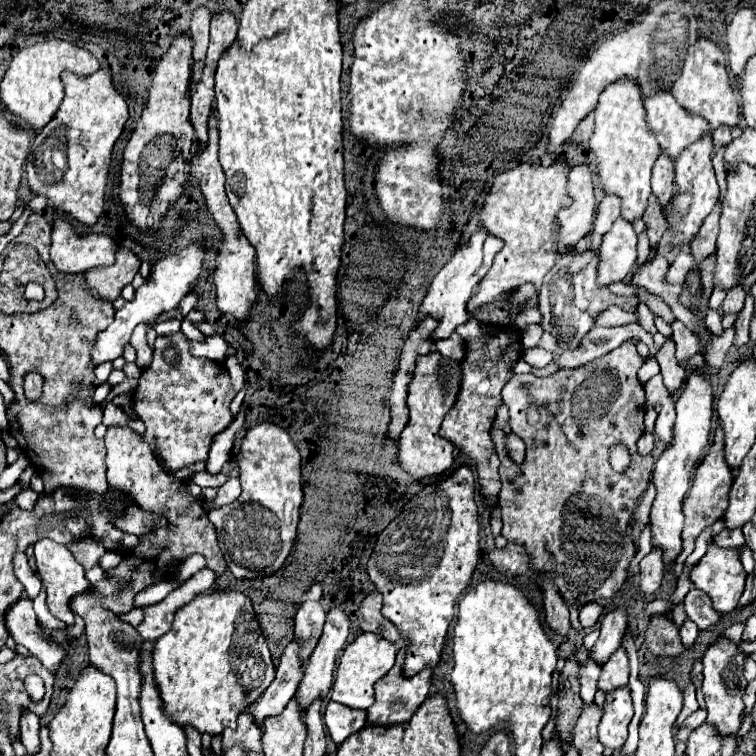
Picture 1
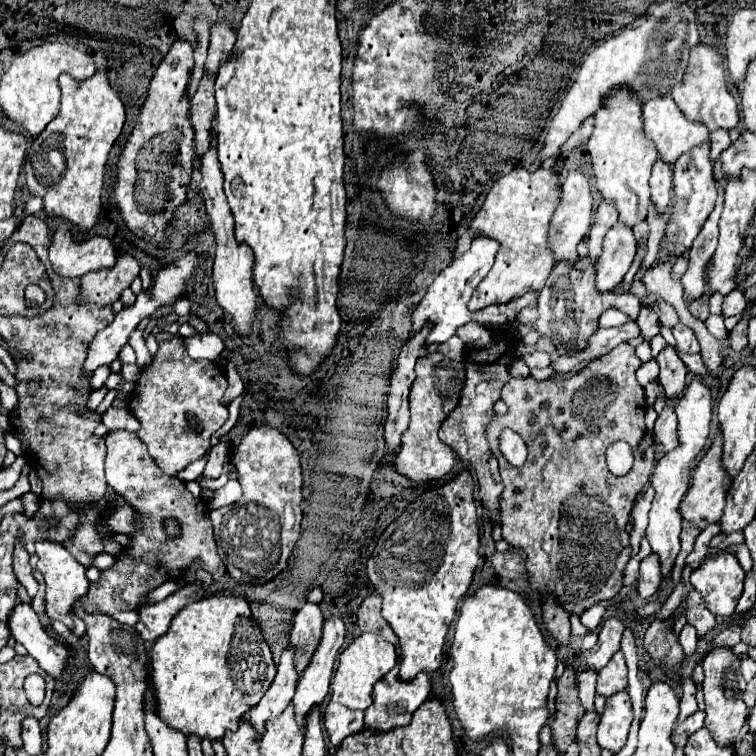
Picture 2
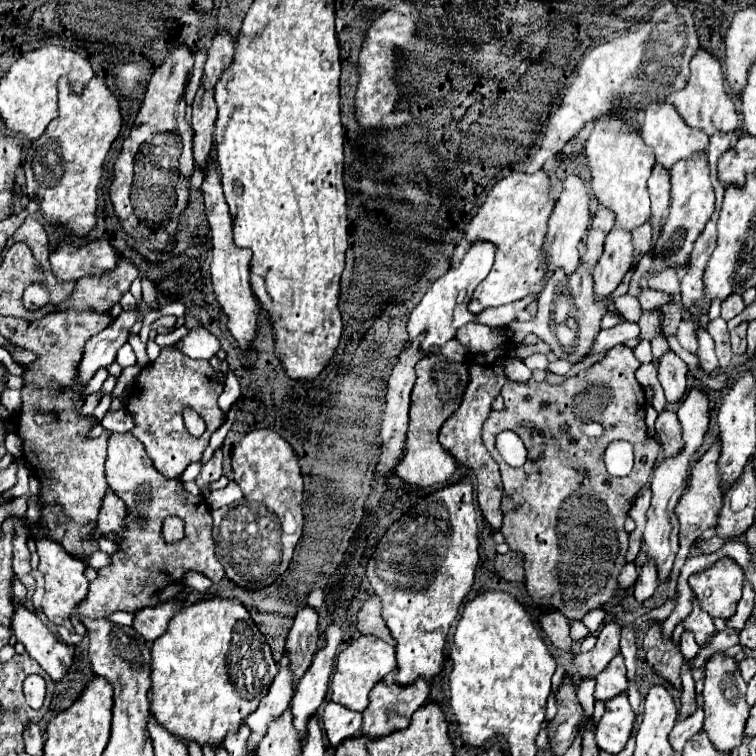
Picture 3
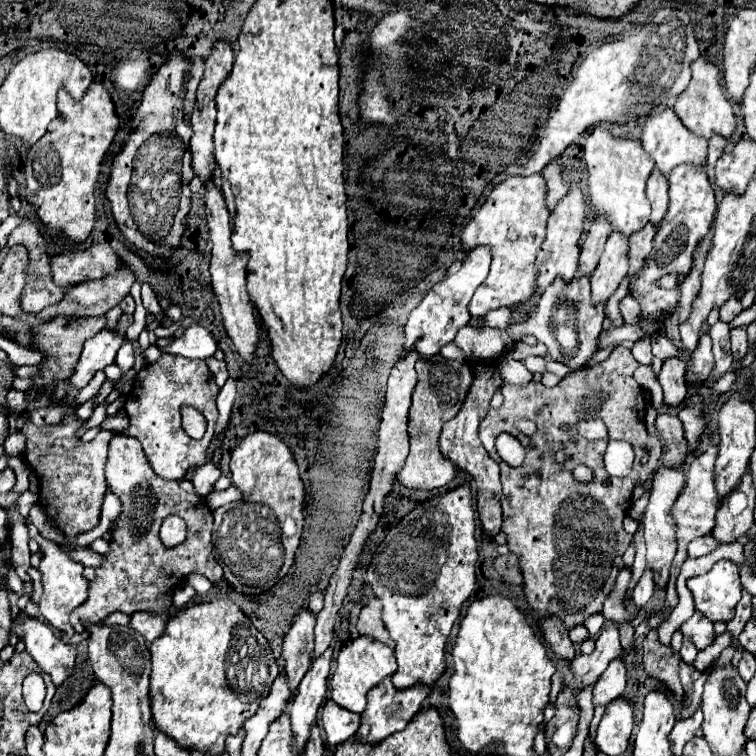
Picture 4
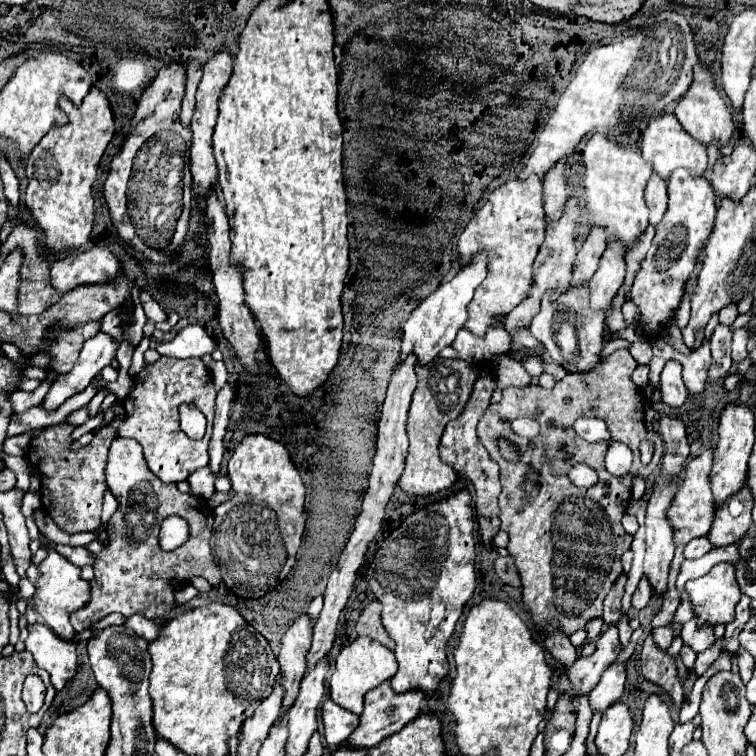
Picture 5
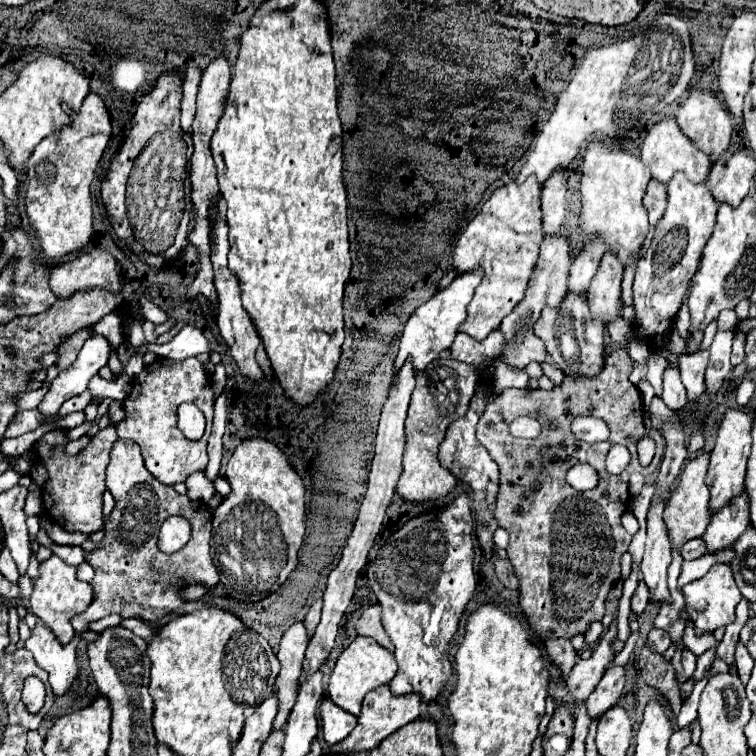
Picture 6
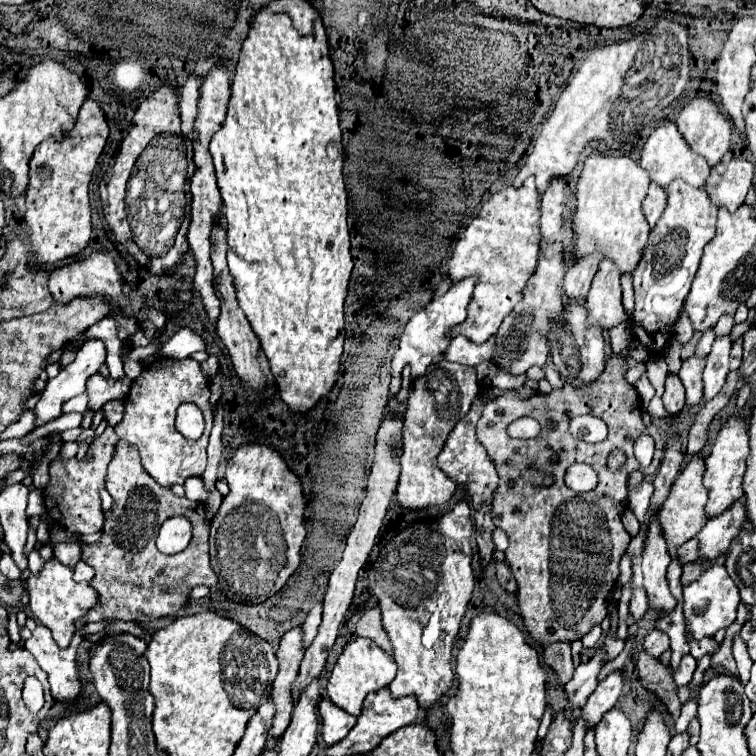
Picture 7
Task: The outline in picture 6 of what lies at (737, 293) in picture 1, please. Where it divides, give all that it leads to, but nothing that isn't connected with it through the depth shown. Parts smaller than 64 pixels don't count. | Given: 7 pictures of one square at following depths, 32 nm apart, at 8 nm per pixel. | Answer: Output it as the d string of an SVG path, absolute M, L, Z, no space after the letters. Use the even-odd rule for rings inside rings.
M722 310L718 316L718 328L728 328L732 330L736 324L736 310Z

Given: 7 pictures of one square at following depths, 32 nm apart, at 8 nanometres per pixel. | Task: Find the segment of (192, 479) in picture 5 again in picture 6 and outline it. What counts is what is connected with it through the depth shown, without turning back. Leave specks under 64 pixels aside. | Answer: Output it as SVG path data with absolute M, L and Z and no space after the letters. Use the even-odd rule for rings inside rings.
M196 472L186 480L188 486L188 496L192 496L192 500L204 500L208 502L212 494L216 494L214 490L214 482L210 478L206 478L206 472Z

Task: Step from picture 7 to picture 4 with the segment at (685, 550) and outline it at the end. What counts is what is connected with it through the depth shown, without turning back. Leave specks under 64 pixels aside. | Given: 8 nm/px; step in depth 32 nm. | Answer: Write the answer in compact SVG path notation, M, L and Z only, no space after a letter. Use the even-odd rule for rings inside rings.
M702 536L702 538L696 538L688 544L688 558L698 558L698 556L704 556L704 554L710 554L712 550L716 550L720 546L720 542L712 536Z

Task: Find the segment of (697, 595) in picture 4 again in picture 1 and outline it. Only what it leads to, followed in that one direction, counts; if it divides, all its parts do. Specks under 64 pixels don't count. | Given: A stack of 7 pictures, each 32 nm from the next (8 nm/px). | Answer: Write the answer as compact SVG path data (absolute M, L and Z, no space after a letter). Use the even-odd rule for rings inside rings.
M714 540L708 542L708 552L704 554L704 558L692 566L690 570L690 578L692 578L692 584L704 592L710 594L710 598L714 600L714 608L720 612L720 614L728 614L732 612L736 606L738 606L738 600L744 592L744 586L746 586L746 570L742 568L742 562L740 562L740 554L742 554L742 548L720 548Z

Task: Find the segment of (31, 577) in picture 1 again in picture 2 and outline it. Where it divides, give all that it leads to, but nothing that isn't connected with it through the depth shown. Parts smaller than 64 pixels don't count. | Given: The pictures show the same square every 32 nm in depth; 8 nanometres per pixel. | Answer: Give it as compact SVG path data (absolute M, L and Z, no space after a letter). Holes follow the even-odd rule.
M20 540L16 542L16 552L14 552L14 574L18 576L20 584L26 588L28 596L34 598L38 592L38 580L32 576L32 568L28 564L28 552L26 548L20 544Z

